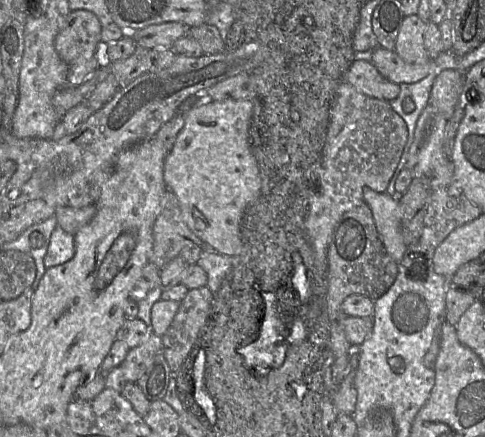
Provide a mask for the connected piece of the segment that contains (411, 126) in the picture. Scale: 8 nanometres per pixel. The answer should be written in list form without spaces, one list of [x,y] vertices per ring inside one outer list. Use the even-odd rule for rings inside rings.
[[[433,71],[427,77],[415,83],[399,84],[398,96],[389,101],[392,109],[403,119],[408,129],[408,139],[404,148],[410,149],[417,120],[423,109],[428,105],[437,73],[438,71]]]

